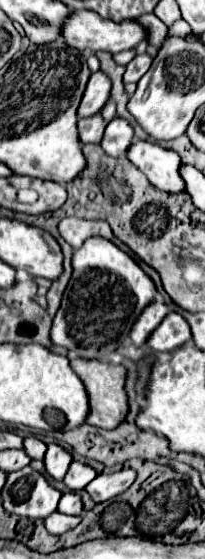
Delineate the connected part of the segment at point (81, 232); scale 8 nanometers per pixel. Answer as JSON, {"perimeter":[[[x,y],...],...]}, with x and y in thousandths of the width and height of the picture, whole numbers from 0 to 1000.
{"perimeter":[[[317,390],[288,401],[288,415],[356,444],[395,444],[405,429],[444,426],[444,422],[502,422],[502,426],[580,436],[580,429],[551,422],[532,401],[493,397],[493,394],[454,397],[454,394],[395,394],[395,390]]]}

